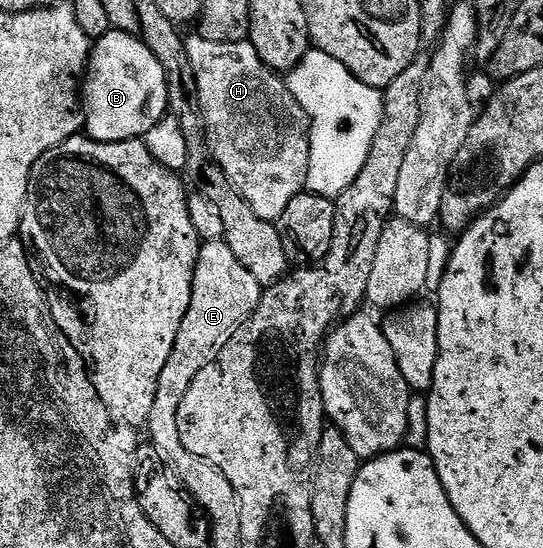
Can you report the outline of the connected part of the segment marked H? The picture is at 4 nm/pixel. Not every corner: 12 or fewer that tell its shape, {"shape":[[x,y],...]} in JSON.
{"shape":[[247,40],[185,48],[210,154],[252,208],[308,187],[312,123]]}

